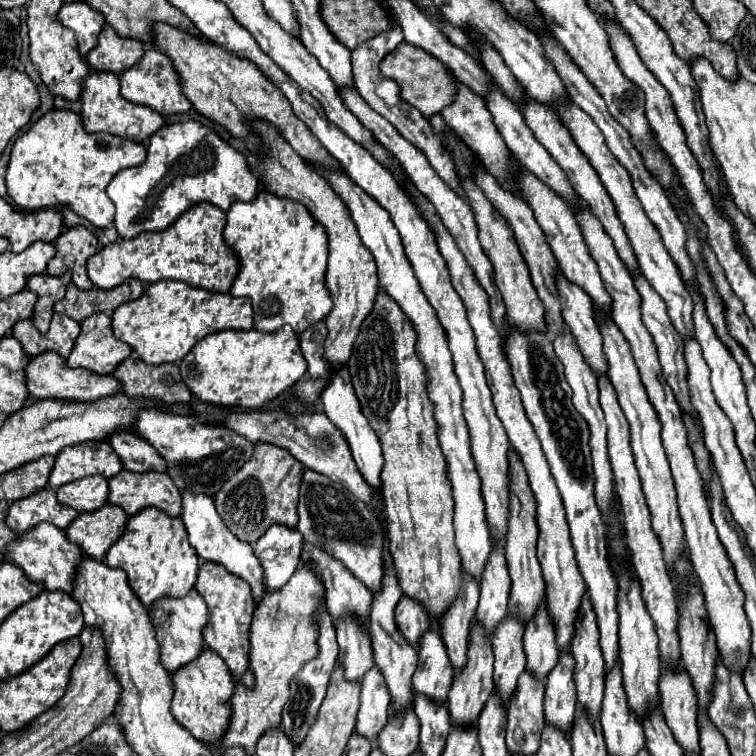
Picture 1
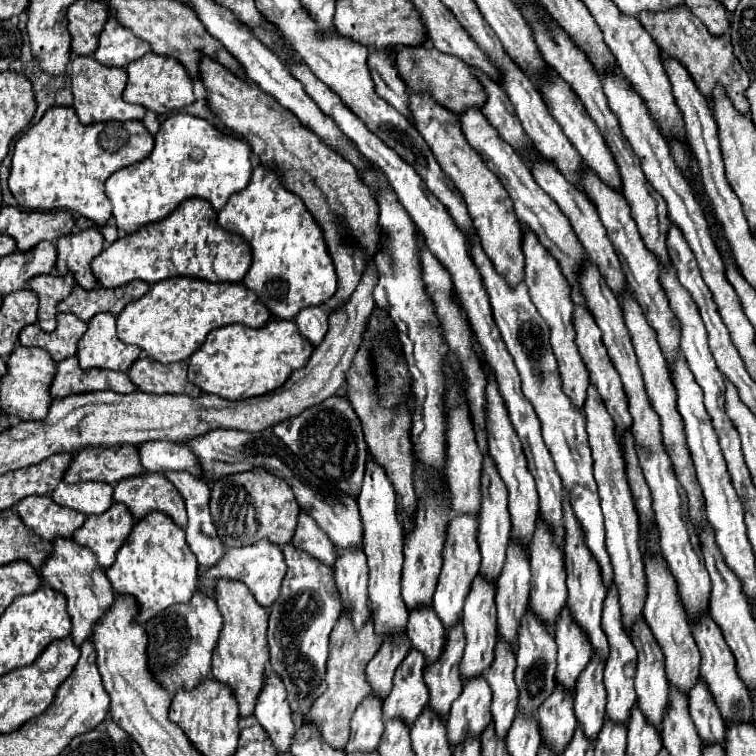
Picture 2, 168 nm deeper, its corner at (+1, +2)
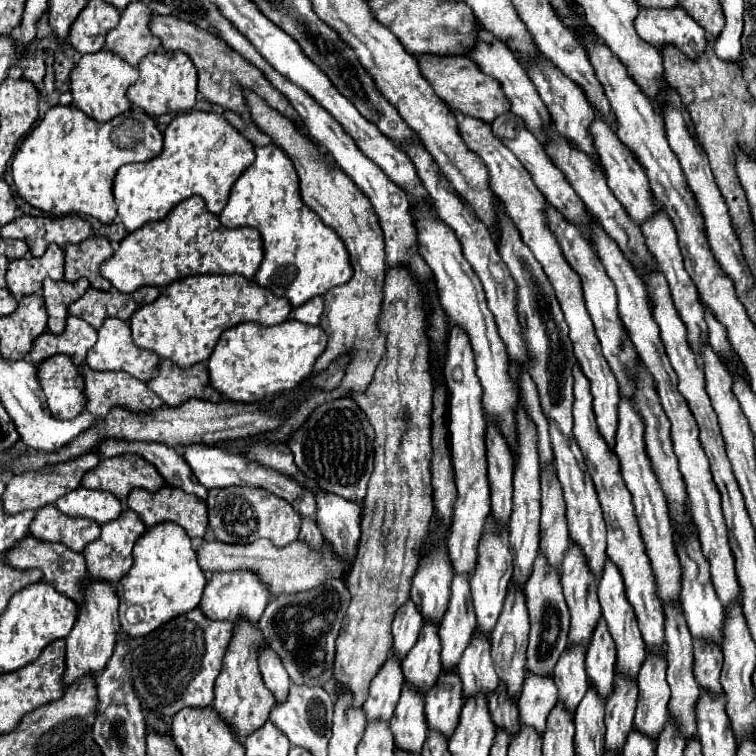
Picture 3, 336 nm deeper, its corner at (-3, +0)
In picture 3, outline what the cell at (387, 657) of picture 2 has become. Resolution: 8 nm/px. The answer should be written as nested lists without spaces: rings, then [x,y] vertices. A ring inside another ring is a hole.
[[[409,601],[405,605],[401,605],[399,611],[395,613],[395,621],[393,621],[391,657],[399,659],[399,661],[403,657],[407,657],[407,653],[417,643],[421,627],[423,627],[423,619],[421,619],[419,611],[415,609],[415,605],[411,605]]]

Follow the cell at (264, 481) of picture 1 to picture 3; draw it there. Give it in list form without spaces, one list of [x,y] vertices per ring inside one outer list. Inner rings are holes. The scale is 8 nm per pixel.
[[[231,485],[223,489],[211,489],[207,497],[209,525],[217,541],[233,545],[249,545],[257,539],[269,539],[277,547],[285,547],[299,537],[299,513],[281,497],[263,487]]]

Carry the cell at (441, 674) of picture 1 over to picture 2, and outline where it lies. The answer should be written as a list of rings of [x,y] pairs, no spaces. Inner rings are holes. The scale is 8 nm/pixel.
[[[431,607],[419,609],[419,613],[409,613],[407,635],[413,647],[425,655],[427,663],[433,663],[441,655],[445,645],[445,629]]]

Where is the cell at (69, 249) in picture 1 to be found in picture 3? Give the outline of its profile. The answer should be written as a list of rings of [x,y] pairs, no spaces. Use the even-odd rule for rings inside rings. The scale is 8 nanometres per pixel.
[[[89,237],[81,243],[65,247],[65,269],[67,275],[87,277],[93,289],[109,289],[111,283],[101,277],[99,265],[113,255],[107,237]]]

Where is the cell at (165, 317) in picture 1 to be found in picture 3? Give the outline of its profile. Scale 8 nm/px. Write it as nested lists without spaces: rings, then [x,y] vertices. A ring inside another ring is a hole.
[[[197,275],[167,285],[153,303],[137,309],[129,323],[137,347],[171,359],[179,367],[191,367],[191,363],[205,361],[211,355],[225,329],[243,321],[271,327],[283,323],[289,313],[291,305],[285,299],[271,295],[271,291],[241,275]]]

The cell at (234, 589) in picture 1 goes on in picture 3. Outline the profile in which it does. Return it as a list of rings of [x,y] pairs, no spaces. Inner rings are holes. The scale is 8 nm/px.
[[[239,619],[235,623],[235,631],[233,631],[233,639],[227,647],[227,653],[223,657],[223,667],[219,673],[219,679],[215,679],[215,701],[213,707],[215,711],[221,713],[221,717],[231,725],[231,729],[243,739],[247,735],[251,735],[251,731],[259,729],[267,719],[269,713],[275,705],[275,697],[271,695],[271,691],[265,687],[263,679],[261,679],[261,671],[259,671],[259,653],[261,649],[267,647],[267,641],[263,637],[263,633],[259,631],[257,625]]]

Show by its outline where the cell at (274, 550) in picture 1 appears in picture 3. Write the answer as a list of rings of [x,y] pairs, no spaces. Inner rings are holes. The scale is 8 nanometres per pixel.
[[[239,569],[239,571],[229,571],[229,573],[211,573],[211,579],[207,581],[203,599],[199,603],[199,607],[203,609],[205,615],[209,615],[209,619],[225,619],[225,621],[237,621],[239,615],[243,615],[245,619],[249,617],[249,621],[257,623],[267,607],[271,599],[271,593],[267,591],[265,583],[249,569]]]

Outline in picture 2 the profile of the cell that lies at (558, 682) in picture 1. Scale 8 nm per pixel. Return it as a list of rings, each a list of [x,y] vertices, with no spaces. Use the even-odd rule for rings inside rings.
[[[563,607],[563,613],[559,615],[559,625],[555,625],[555,641],[559,647],[557,681],[567,689],[573,689],[579,673],[593,657],[593,647],[583,629],[567,617],[567,607]]]

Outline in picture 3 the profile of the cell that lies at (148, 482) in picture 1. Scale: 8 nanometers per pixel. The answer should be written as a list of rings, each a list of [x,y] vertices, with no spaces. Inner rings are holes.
[[[165,485],[155,493],[145,491],[145,489],[133,489],[125,503],[127,503],[129,509],[133,509],[143,519],[145,527],[153,527],[155,523],[163,523],[163,521],[173,521],[173,523],[181,525],[189,537],[203,537],[205,535],[207,505],[203,501],[195,499],[195,495],[185,493],[183,489],[175,489],[171,485]]]

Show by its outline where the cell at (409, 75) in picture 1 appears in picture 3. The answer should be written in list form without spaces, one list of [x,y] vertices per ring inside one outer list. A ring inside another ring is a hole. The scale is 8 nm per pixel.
[[[419,55],[417,61],[419,61],[423,77],[427,77],[427,81],[433,85],[435,93],[439,97],[443,97],[445,103],[449,107],[453,107],[453,111],[481,119],[485,123],[491,123],[491,119],[495,119],[495,115],[509,111],[507,97],[499,89],[499,83],[495,83],[489,75],[483,75],[475,67],[475,63],[471,63],[471,59],[467,59],[463,55]]]

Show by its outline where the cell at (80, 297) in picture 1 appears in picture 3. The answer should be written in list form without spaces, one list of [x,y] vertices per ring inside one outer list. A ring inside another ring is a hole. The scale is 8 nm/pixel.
[[[141,287],[133,293],[119,293],[119,291],[99,291],[87,289],[81,299],[71,303],[67,309],[69,315],[85,319],[91,327],[99,329],[105,317],[119,317],[129,321],[129,317],[143,305],[155,301],[159,297],[157,287]]]

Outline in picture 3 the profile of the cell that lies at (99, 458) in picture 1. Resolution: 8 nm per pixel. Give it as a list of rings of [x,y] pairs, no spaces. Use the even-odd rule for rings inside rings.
[[[133,453],[101,459],[99,465],[89,469],[81,481],[81,487],[111,491],[117,499],[125,499],[133,487],[153,493],[163,485],[165,483],[157,469]]]

